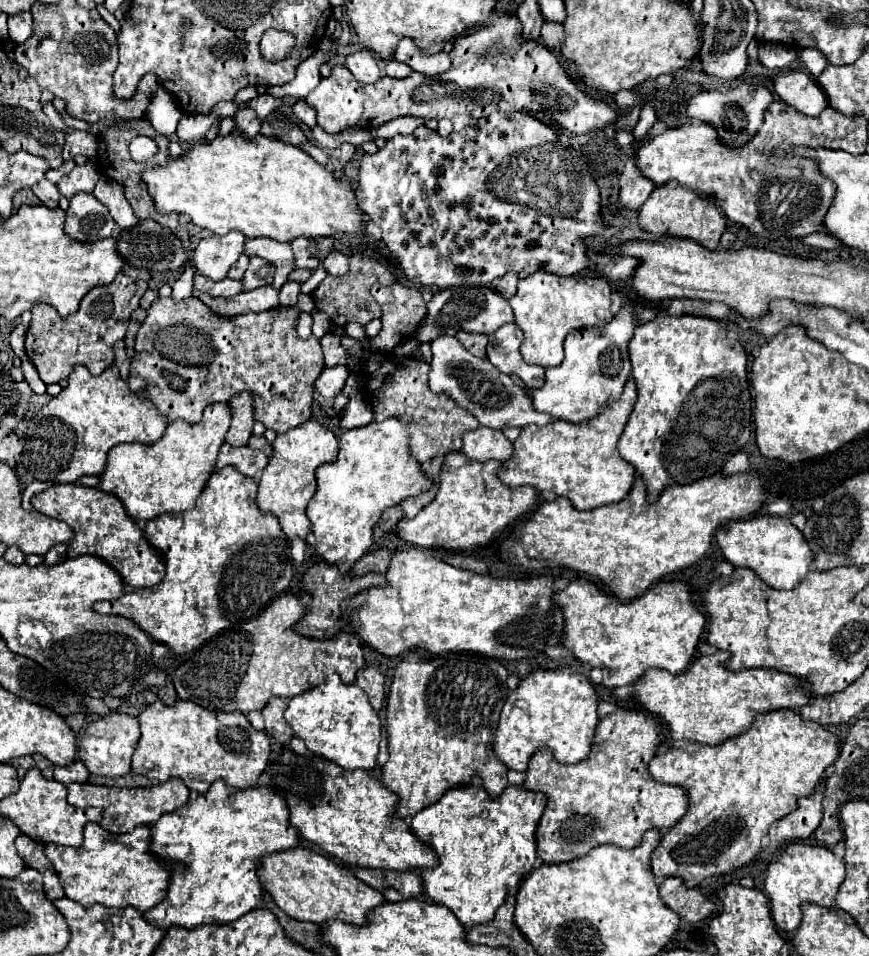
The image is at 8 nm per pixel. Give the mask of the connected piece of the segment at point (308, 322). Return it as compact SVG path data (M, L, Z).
M301 312L298 319L296 330L299 337L306 339L312 335L312 316L310 313Z

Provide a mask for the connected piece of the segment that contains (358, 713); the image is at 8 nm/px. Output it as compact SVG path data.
M338 673L328 675L318 687L292 697L284 717L294 729L294 735L304 739L312 753L344 769L372 769L376 765L378 743L382 739L380 717L370 707L368 695L356 683L342 683Z

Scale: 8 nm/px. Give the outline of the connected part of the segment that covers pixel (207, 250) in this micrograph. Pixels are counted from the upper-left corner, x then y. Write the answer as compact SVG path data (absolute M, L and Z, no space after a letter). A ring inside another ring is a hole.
M230 231L228 235L208 235L200 239L194 249L194 265L196 271L212 281L220 281L228 275L230 267L238 261L244 251L244 235L238 231Z

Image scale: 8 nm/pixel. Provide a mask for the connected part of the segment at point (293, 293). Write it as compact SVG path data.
M288 281L288 283L280 289L280 305L284 305L284 307L296 305L298 293L300 293L300 283L298 283L298 281Z

